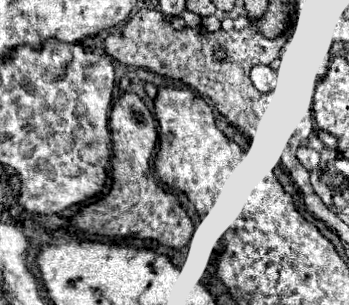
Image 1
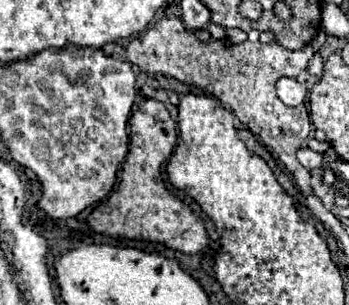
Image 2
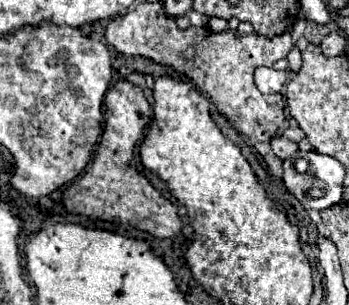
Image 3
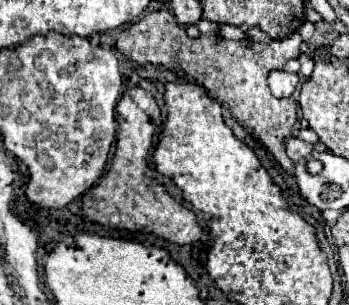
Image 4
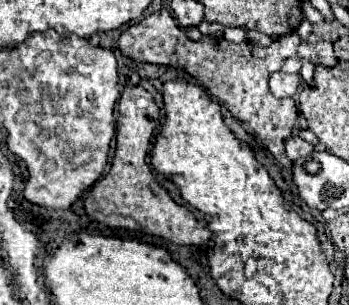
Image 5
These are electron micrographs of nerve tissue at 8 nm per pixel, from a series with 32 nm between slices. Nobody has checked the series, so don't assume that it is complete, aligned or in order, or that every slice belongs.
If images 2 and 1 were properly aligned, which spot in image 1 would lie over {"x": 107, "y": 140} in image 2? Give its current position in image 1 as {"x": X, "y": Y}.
{"x": 91, "y": 139}

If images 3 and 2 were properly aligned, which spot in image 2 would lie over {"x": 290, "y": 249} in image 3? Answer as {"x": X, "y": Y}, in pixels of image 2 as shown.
{"x": 320, "y": 260}

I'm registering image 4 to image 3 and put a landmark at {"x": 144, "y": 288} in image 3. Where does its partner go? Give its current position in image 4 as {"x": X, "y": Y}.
{"x": 164, "y": 295}

